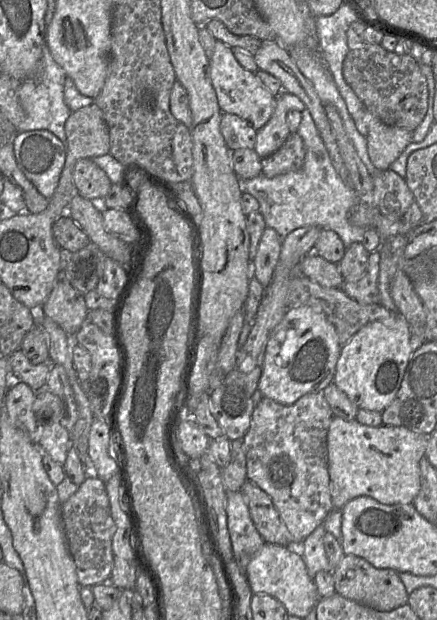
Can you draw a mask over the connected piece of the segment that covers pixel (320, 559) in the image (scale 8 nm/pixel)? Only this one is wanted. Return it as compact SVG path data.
M321 524L300 545L296 546L312 580L314 580L317 572L325 571L332 573L334 569L331 567L325 552L325 534L325 528Z

